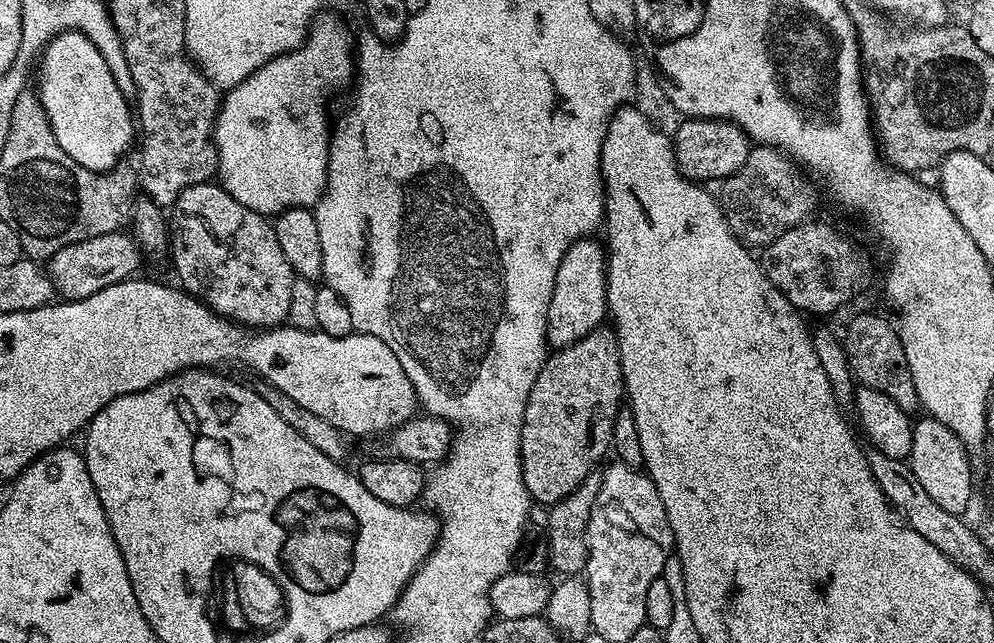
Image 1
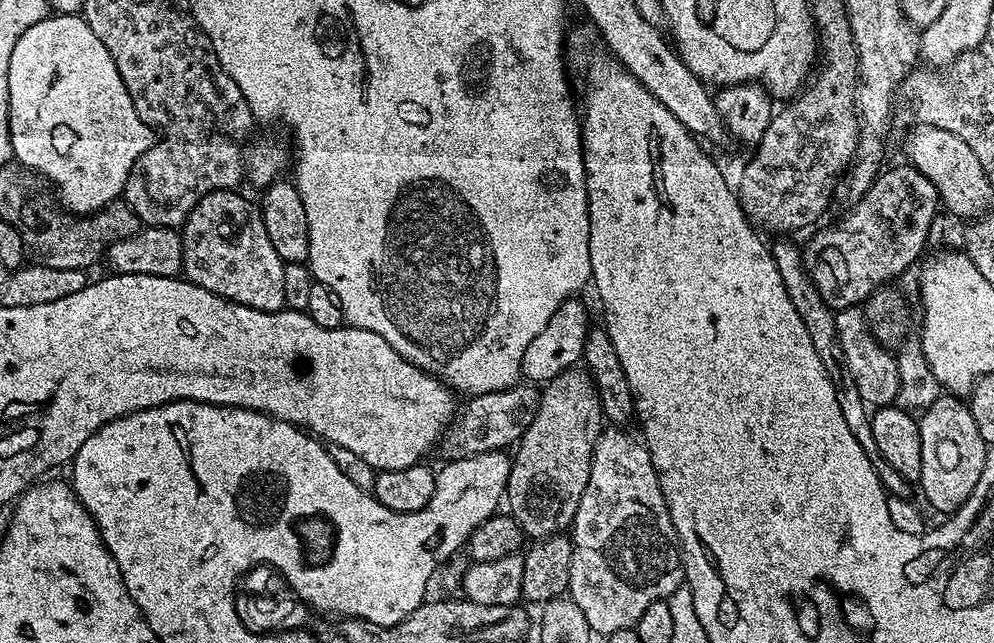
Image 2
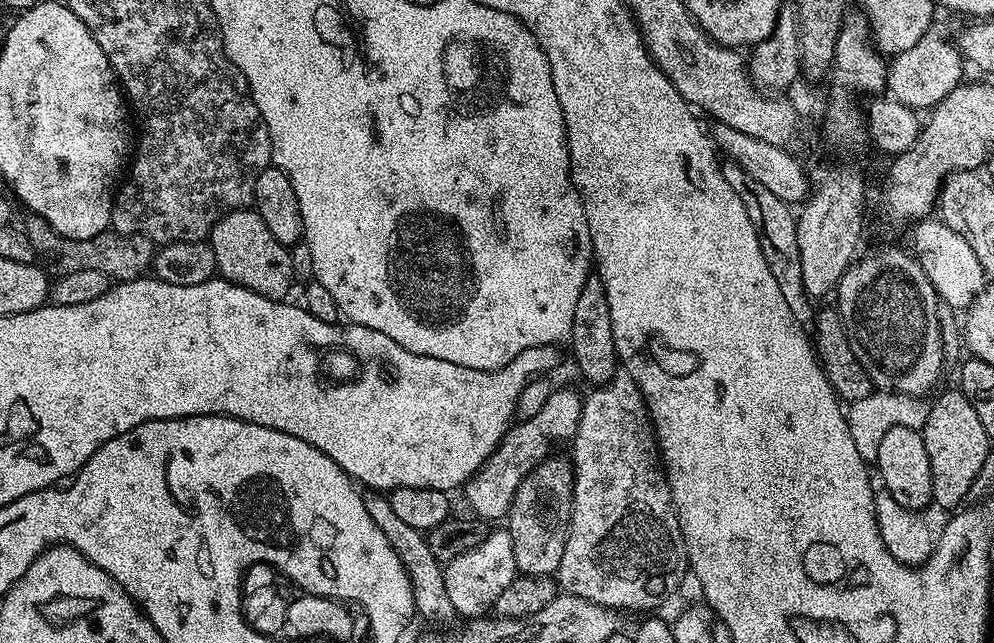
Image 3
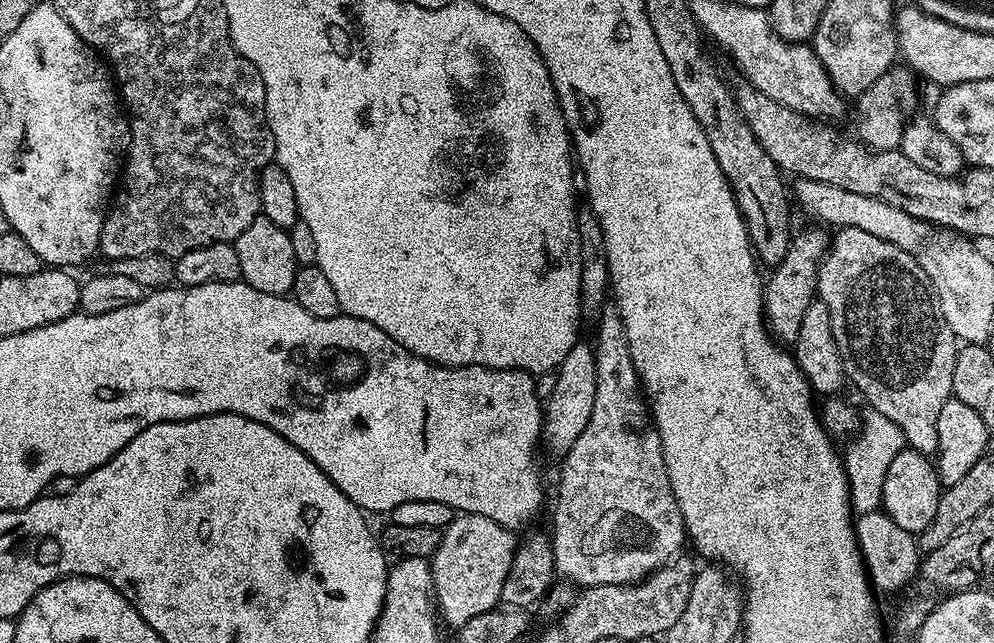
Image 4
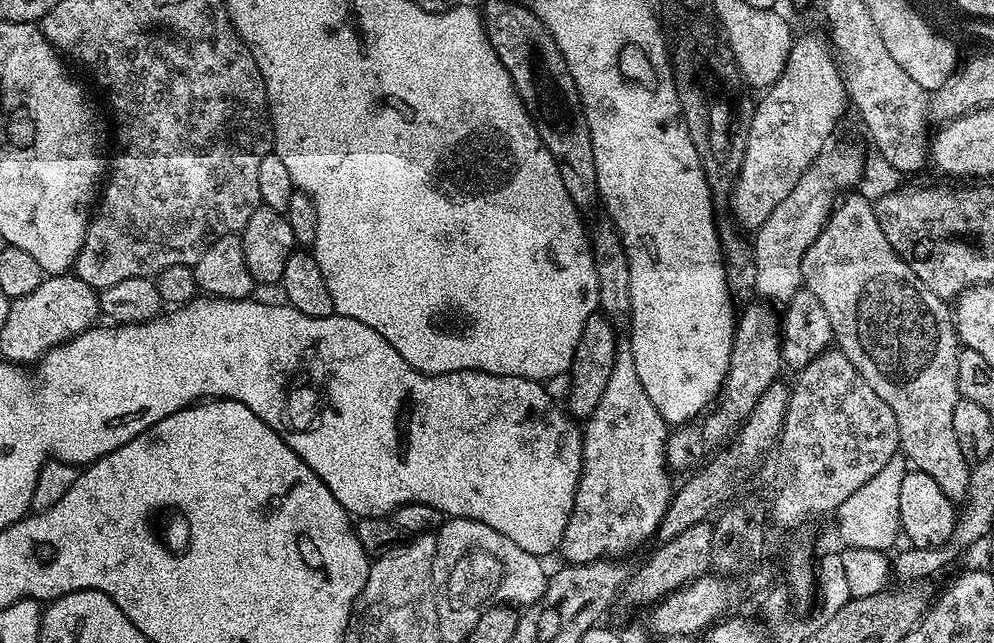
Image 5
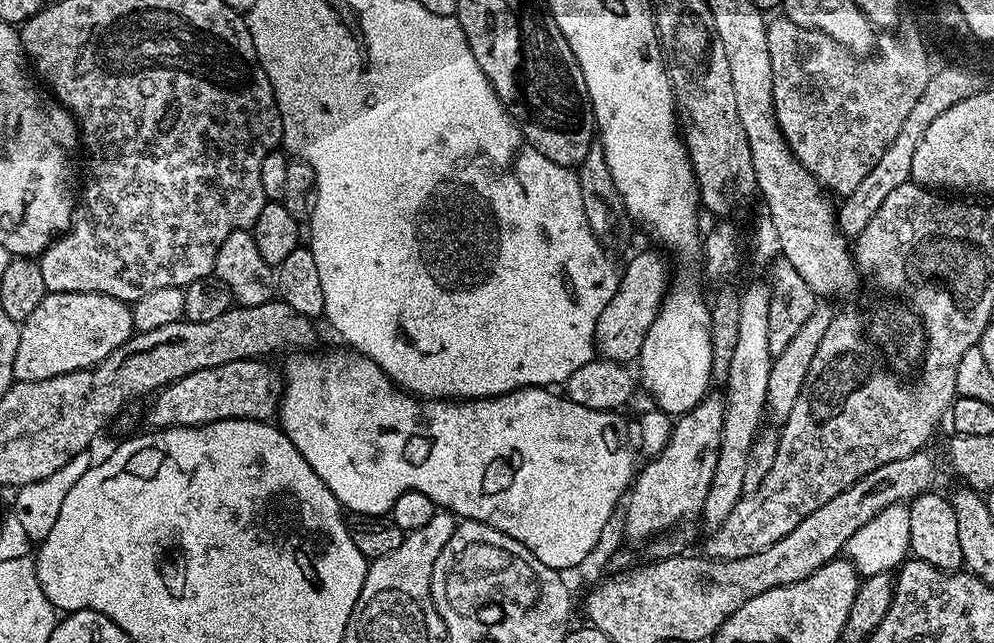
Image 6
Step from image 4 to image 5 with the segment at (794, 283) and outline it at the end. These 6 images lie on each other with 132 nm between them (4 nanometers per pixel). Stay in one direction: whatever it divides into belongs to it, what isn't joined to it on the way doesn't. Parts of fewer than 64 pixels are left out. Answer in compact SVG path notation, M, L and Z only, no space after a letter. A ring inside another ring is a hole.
M752 302L745 307L748 308L745 312L739 313L736 334L732 338L730 366L728 373L724 375L722 395L715 401L711 411L699 422L679 425L669 435L668 467L673 473L684 471L687 473L703 465L725 441L736 435L740 425L750 414L750 410L754 410L758 398L762 398L764 391L777 381L779 376L776 375L784 364L780 353L780 325L777 317L774 318L768 313L767 307L769 308L767 303Z

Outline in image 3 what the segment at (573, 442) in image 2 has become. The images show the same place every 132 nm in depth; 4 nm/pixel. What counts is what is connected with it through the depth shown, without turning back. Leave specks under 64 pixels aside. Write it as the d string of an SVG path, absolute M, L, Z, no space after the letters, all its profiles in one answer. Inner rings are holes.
M549 458L530 470L526 478L522 478L522 486L518 486L506 517L506 527L514 542L514 562L519 575L555 577L559 573L572 517L575 477L567 459Z

